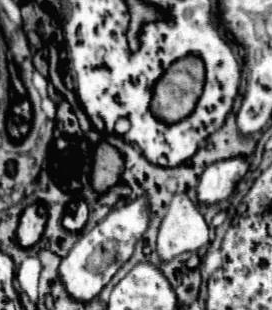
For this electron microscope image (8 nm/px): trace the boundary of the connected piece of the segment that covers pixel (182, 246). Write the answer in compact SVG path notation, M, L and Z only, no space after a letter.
M177 193L159 227L159 257L163 261L171 261L175 255L183 251L197 251L209 241L209 225L205 223L199 207L187 197L187 193Z

